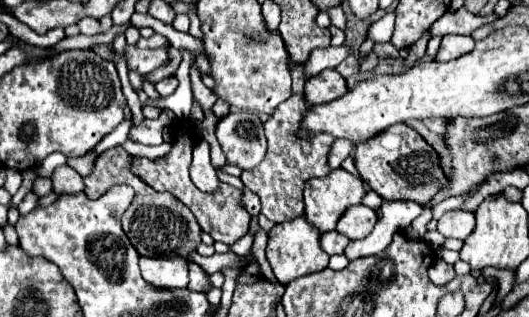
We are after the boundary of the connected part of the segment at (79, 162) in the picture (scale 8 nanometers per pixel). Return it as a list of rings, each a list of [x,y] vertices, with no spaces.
[[[92,151],[90,155],[84,155],[84,157],[80,157],[80,159],[68,159],[66,163],[68,163],[78,175],[88,177],[90,171],[92,171],[92,167],[94,167],[94,161],[96,161],[96,153]]]

